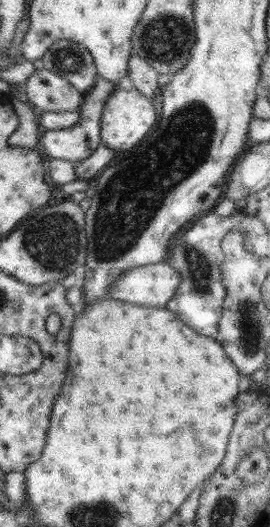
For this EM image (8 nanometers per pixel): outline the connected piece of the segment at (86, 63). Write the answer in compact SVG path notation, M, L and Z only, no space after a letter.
M67 39L55 41L43 55L42 63L44 69L56 73L84 94L99 75L88 49Z

